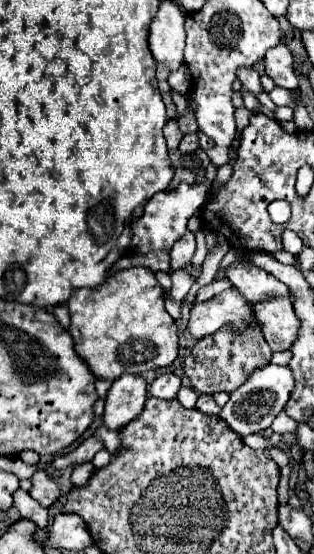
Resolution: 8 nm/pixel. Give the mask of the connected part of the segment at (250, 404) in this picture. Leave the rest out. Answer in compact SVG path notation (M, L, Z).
M265 364L257 370L253 370L247 380L231 394L229 402L223 406L221 418L229 424L229 428L233 432L237 432L239 436L247 436L247 434L257 434L263 432L265 428L271 426L273 418L285 408L291 390L295 386L295 378L289 370L289 366L277 366L277 364Z

